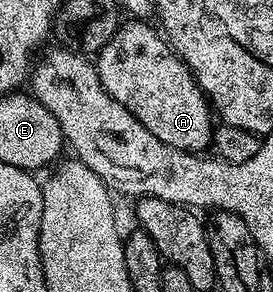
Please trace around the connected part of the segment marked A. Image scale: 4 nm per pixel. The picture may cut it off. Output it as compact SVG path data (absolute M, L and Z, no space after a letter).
M133 18L128 22L130 24L122 23L117 33L107 42L107 46L103 46L101 51L96 53L95 67L99 74L99 82L107 90L107 94L111 94L111 98L119 102L119 106L127 109L136 120L143 122L143 126L151 130L151 134L155 134L159 142L184 152L204 153L204 148L208 149L213 143L215 127L215 116L205 93L197 85L189 67L152 23L145 24L149 22L141 18Z

